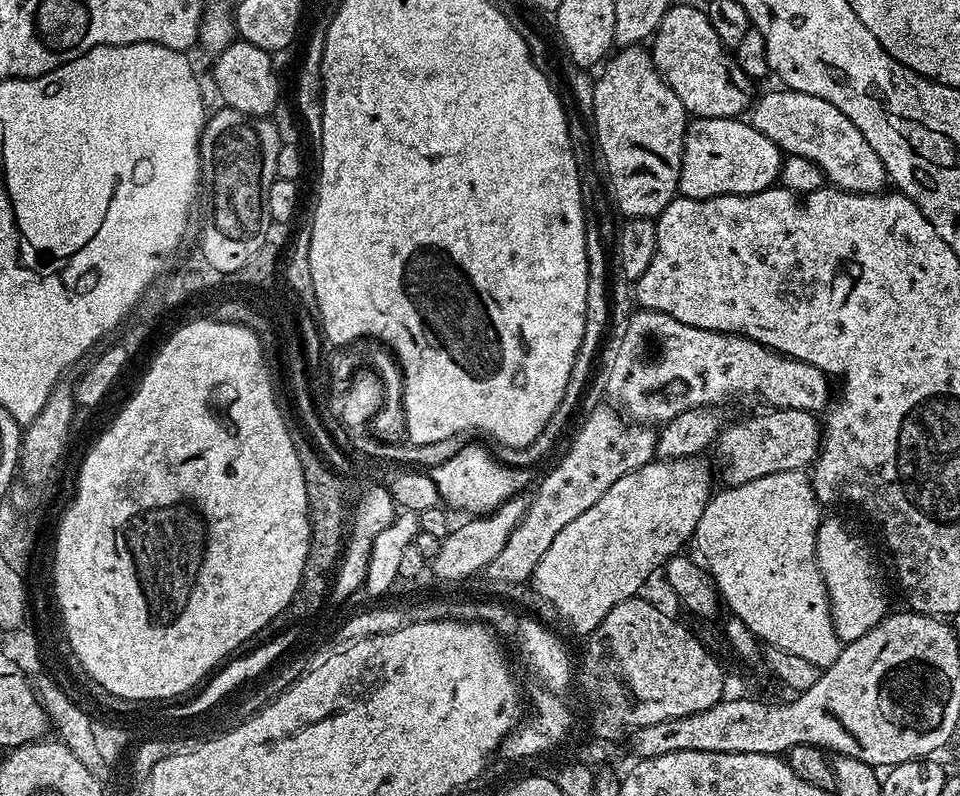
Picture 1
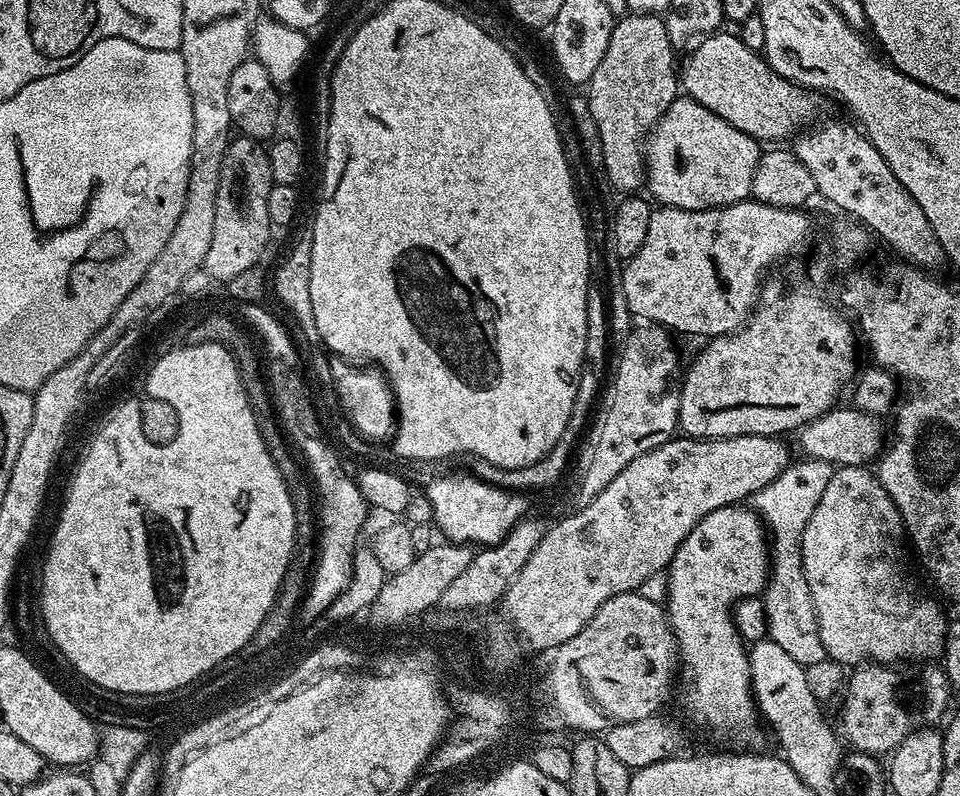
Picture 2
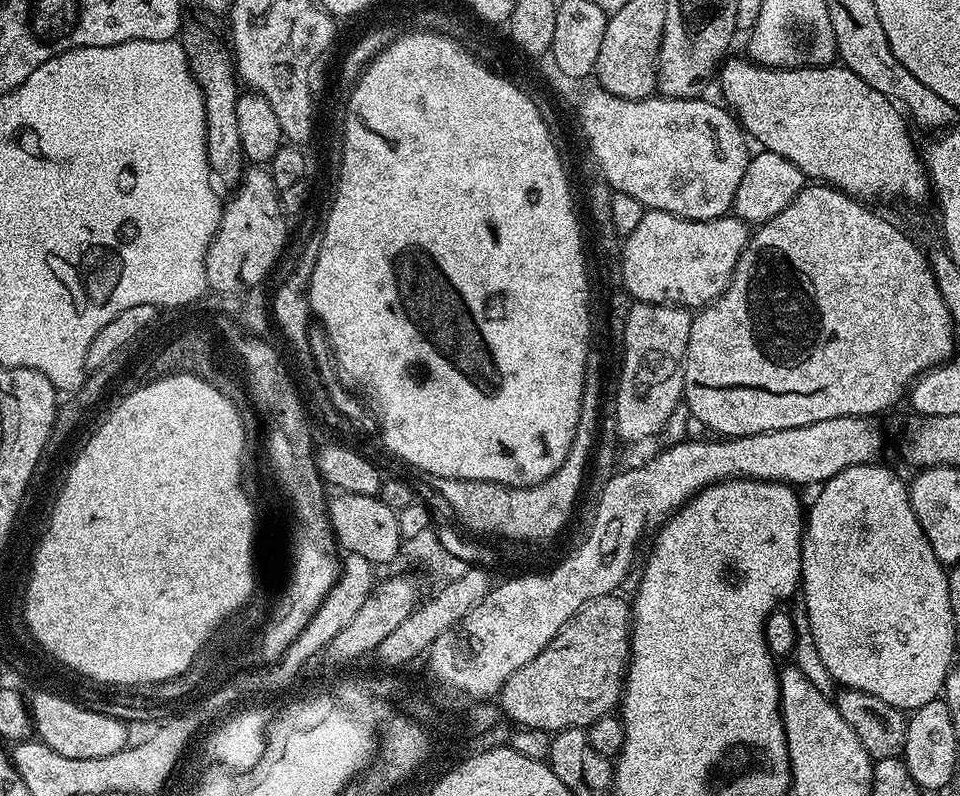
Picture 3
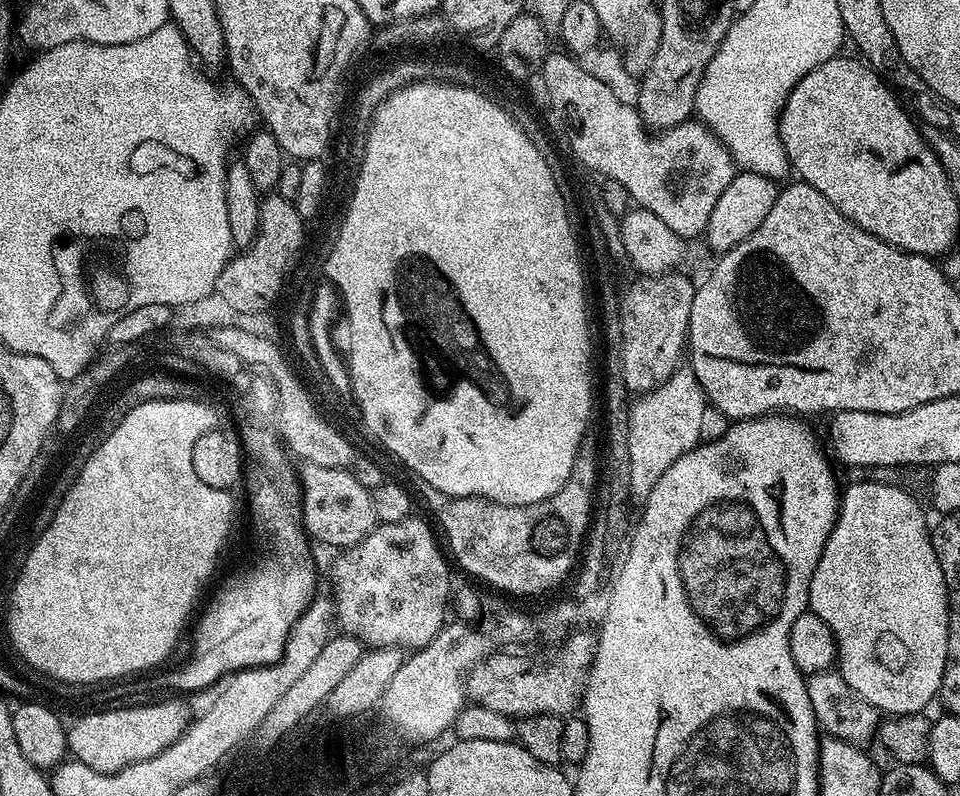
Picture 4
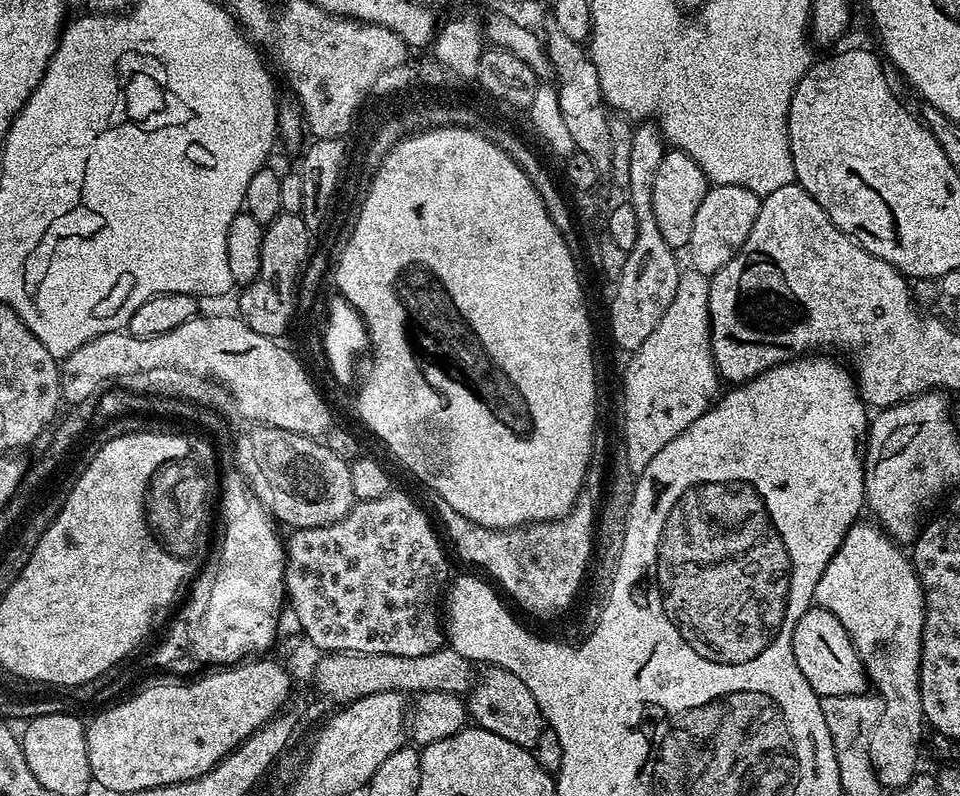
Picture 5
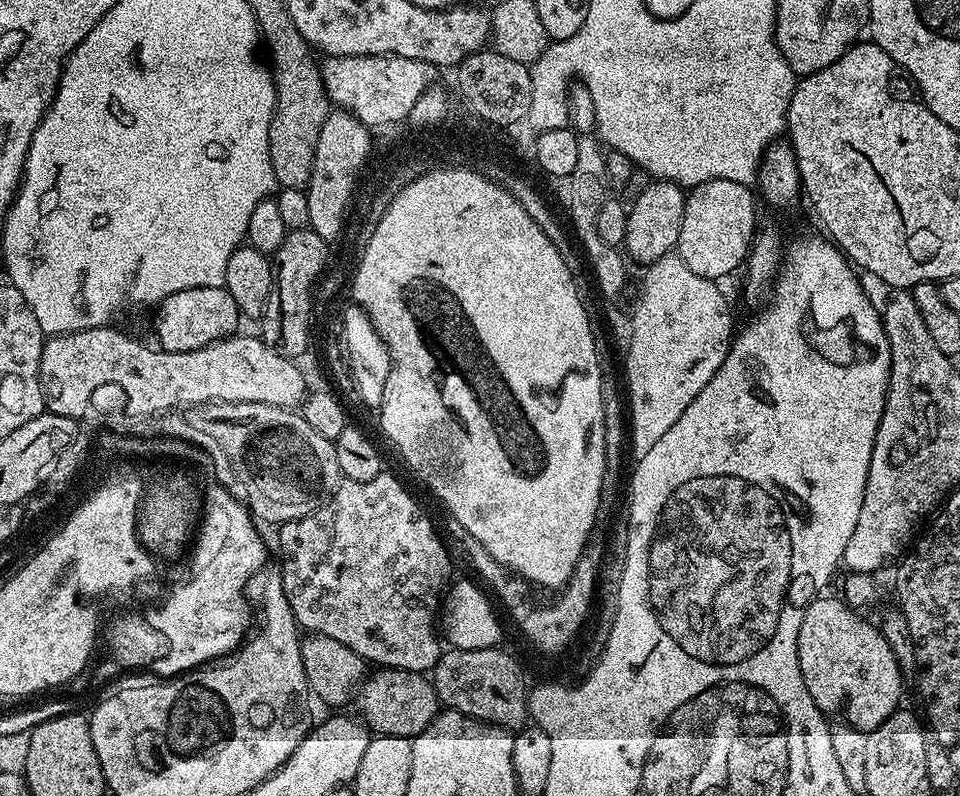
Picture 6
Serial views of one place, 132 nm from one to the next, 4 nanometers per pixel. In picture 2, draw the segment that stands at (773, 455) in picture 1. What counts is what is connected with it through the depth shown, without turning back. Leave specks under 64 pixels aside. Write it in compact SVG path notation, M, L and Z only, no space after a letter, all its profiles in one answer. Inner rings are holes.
M837 406L823 412L809 424L803 424L794 439L800 443L805 457L810 460L830 462L833 466L868 466L879 457L886 447L886 428L880 425L879 415L863 412L851 406Z

